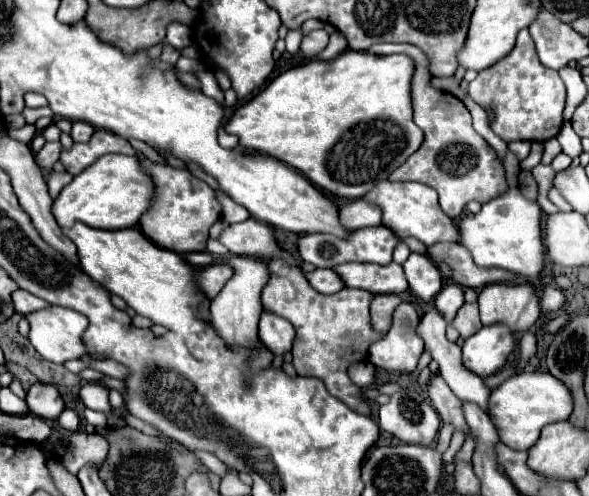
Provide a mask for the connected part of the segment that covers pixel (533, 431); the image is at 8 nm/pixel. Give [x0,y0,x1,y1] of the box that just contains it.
[489,372,573,450]

